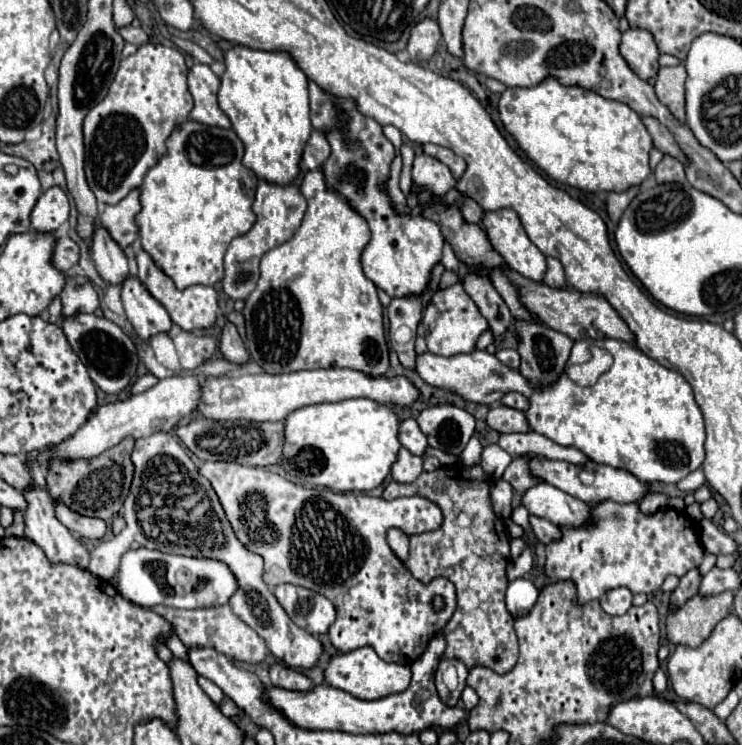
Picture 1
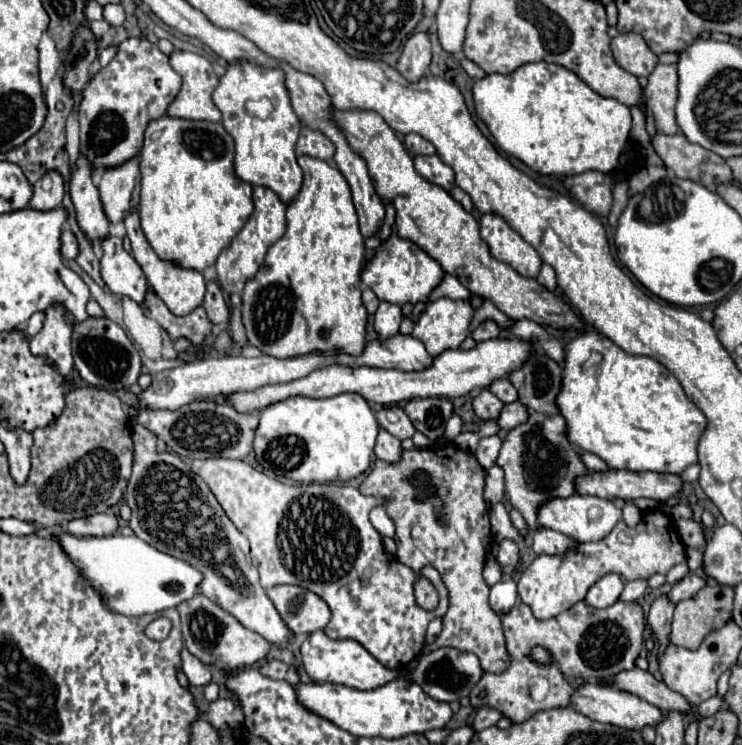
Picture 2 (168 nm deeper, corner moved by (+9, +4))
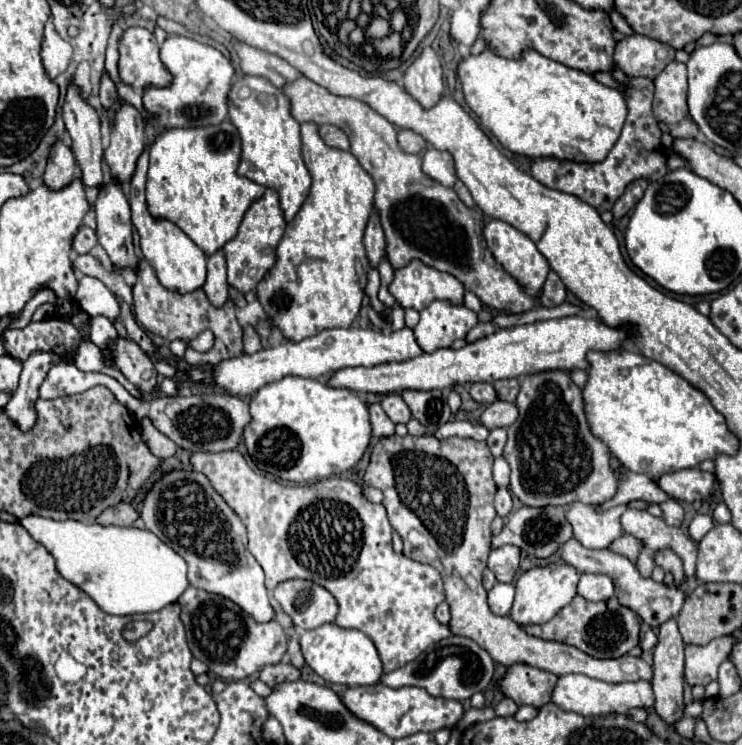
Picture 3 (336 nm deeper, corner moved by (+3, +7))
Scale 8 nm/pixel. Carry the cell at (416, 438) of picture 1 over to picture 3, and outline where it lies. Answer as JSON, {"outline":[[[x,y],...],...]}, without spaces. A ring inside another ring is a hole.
{"outline":[[[386,394],[386,396],[382,398],[380,406],[384,408],[384,412],[388,414],[388,418],[390,418],[392,422],[404,422],[404,424],[406,424],[406,422],[412,418],[410,408],[406,406],[406,402],[402,400],[400,394]]]}

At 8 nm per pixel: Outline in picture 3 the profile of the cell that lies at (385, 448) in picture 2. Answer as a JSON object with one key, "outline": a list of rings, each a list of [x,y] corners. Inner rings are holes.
{"outline":[[[368,404],[368,412],[370,412],[372,434],[374,434],[376,438],[392,436],[392,434],[394,434],[394,422],[386,416],[386,412],[382,410],[380,404]]]}

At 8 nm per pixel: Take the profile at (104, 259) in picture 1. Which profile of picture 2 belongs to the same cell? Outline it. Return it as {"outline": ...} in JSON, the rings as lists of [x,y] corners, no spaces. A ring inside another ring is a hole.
{"outline":[[[84,157],[78,159],[78,171],[72,173],[70,197],[82,233],[90,243],[102,243],[110,235],[110,223],[104,215],[98,189],[92,183],[92,169]]]}

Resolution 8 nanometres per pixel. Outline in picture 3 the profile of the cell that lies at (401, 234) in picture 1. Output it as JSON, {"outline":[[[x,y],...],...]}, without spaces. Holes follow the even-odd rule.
{"outline":[[[418,260],[394,272],[390,294],[402,308],[422,310],[434,300],[448,300],[460,306],[464,302],[464,286],[448,272],[438,272]]]}

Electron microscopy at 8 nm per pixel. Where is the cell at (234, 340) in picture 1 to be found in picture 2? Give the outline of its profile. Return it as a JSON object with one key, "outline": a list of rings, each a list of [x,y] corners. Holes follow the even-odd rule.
{"outline":[[[212,281],[212,283],[206,285],[204,309],[206,309],[208,319],[210,319],[214,325],[224,325],[224,323],[228,323],[228,305],[226,305],[224,295],[222,295],[222,289],[220,289],[220,285],[218,285],[216,281]]]}

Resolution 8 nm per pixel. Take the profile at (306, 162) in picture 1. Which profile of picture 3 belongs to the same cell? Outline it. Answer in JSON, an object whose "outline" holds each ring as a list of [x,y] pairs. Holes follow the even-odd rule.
{"outline":[[[332,124],[320,126],[320,136],[322,136],[322,140],[324,140],[328,146],[342,148],[342,150],[348,150],[348,148],[350,148],[350,142],[348,142],[346,132],[344,132],[342,128],[338,128],[338,126],[332,126]]]}

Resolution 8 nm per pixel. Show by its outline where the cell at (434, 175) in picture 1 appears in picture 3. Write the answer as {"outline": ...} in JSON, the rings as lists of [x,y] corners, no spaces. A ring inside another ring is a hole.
{"outline":[[[428,148],[424,152],[422,170],[432,180],[438,180],[442,186],[454,186],[454,182],[456,182],[454,158],[452,158],[450,152],[442,152],[442,150],[436,150],[436,148]]]}

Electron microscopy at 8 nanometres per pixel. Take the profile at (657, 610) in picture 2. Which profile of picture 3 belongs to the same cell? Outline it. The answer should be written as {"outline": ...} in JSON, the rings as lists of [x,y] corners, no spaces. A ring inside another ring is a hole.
{"outline":[[[668,620],[658,630],[658,644],[654,648],[654,676],[652,676],[652,688],[656,694],[656,712],[662,716],[666,724],[674,724],[682,718],[684,710],[684,698],[682,698],[682,686],[684,686],[684,642],[678,632],[676,620]]]}

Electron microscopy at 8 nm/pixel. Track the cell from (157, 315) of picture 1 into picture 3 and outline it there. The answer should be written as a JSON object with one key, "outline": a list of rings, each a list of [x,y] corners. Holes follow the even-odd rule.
{"outline":[[[110,180],[98,188],[94,210],[98,220],[98,242],[108,252],[112,264],[116,268],[130,266],[136,270],[140,258],[134,254],[130,206],[120,182]]]}

